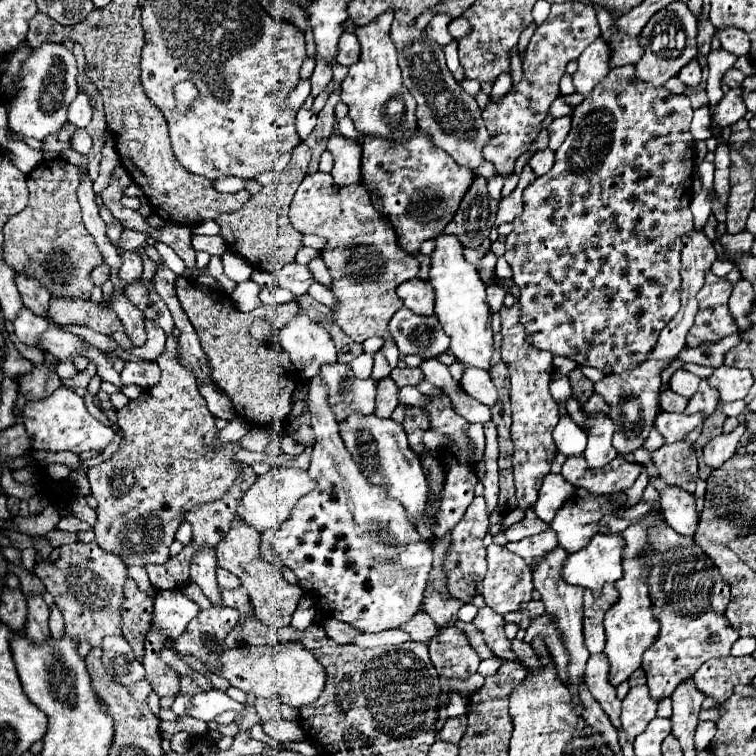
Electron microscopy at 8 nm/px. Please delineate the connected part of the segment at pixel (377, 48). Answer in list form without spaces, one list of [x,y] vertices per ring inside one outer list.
[[[389,7],[375,21],[357,27],[355,35],[361,45],[361,59],[359,63],[349,67],[349,73],[343,81],[341,99],[343,103],[349,105],[349,117],[363,135],[383,135],[387,139],[401,139],[407,133],[407,129],[415,129],[417,125],[415,119],[417,103],[413,95],[403,87],[397,51],[389,37],[393,13],[395,7]]]

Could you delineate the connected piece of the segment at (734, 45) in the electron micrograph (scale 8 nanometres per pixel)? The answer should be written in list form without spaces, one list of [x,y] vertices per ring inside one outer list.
[[[731,27],[731,29],[717,31],[717,37],[719,37],[719,41],[721,41],[721,47],[727,49],[729,53],[733,53],[733,55],[737,55],[737,57],[749,53],[751,41],[749,41],[749,35],[747,35],[745,31],[739,31],[739,29]]]

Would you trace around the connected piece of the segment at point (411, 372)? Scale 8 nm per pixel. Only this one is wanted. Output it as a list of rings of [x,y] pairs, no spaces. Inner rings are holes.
[[[395,367],[395,369],[391,371],[391,379],[393,379],[399,387],[403,387],[403,385],[413,385],[413,387],[417,387],[417,383],[423,381],[423,371],[421,371],[419,367],[415,367],[415,369],[409,369],[409,367],[399,369],[399,367]]]

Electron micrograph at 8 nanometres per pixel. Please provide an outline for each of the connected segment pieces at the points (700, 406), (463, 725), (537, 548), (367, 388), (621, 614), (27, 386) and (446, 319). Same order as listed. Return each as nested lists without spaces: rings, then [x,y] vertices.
[[[701,379],[701,385],[699,385],[699,391],[689,399],[689,405],[685,409],[687,415],[693,415],[693,413],[703,413],[703,417],[711,417],[715,413],[719,405],[719,391],[711,389],[707,379]]]
[[[459,715],[453,719],[449,717],[443,725],[443,729],[439,731],[439,737],[449,743],[459,743],[461,737],[465,735],[465,729],[467,729],[467,715]]]
[[[547,529],[535,537],[527,537],[521,539],[517,543],[507,543],[507,549],[519,557],[523,557],[527,561],[529,567],[533,567],[533,563],[543,557],[547,551],[551,551],[553,547],[557,547],[557,535],[553,529]]]
[[[331,363],[321,367],[323,381],[329,387],[329,403],[341,423],[351,411],[373,413],[375,409],[375,381],[355,379],[349,365]]]
[[[645,515],[645,519],[641,523],[635,523],[621,533],[625,539],[625,553],[623,553],[625,575],[623,575],[623,579],[619,579],[619,583],[615,583],[615,587],[619,591],[619,601],[605,615],[607,645],[603,649],[603,653],[607,655],[609,665],[611,665],[609,683],[613,687],[627,681],[629,675],[641,667],[643,651],[647,647],[651,647],[651,643],[655,643],[655,639],[659,635],[659,623],[651,615],[651,601],[649,601],[649,591],[647,591],[647,583],[645,583],[645,575],[649,571],[647,563],[651,561],[653,555],[643,553],[643,549],[647,547],[647,531],[651,525],[655,525],[659,521],[663,521],[663,515]]]
[[[47,361],[35,365],[31,373],[19,375],[17,383],[19,383],[19,393],[25,395],[27,399],[49,397],[55,389],[61,387],[61,379],[55,373],[55,367],[49,365]]]
[[[437,235],[435,251],[431,257],[431,285],[435,287],[435,315],[441,321],[443,331],[451,337],[451,353],[465,365],[489,371],[493,357],[493,331],[491,309],[485,299],[485,283],[477,269],[465,261],[463,245],[453,235]]]

